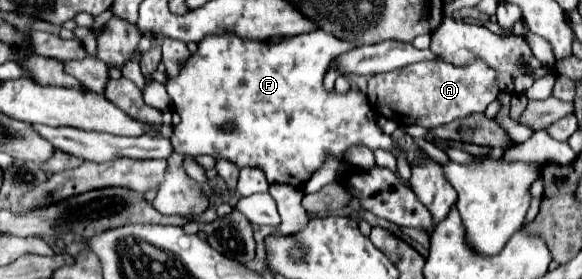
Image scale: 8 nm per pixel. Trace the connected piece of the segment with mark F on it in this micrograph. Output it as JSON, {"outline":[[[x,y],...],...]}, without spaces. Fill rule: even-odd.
{"outline":[[[324,30],[284,38],[276,44],[248,38],[240,40],[240,36],[234,34],[204,36],[198,42],[198,50],[190,54],[178,76],[166,80],[172,108],[180,114],[182,122],[174,128],[174,134],[170,138],[174,154],[170,154],[170,158],[166,160],[166,176],[158,188],[156,200],[152,202],[154,208],[162,214],[180,214],[186,218],[198,216],[208,208],[208,198],[204,190],[184,170],[184,160],[190,156],[210,155],[216,160],[225,158],[238,168],[260,168],[266,174],[268,184],[290,184],[294,188],[304,186],[330,156],[336,160],[344,160],[344,154],[352,146],[366,146],[372,152],[382,148],[398,156],[398,146],[392,136],[384,134],[376,120],[368,118],[372,106],[366,94],[362,94],[360,90],[338,94],[336,90],[328,92],[324,88],[326,66],[330,66],[330,62],[338,54],[354,48],[354,42],[334,38]]]}

